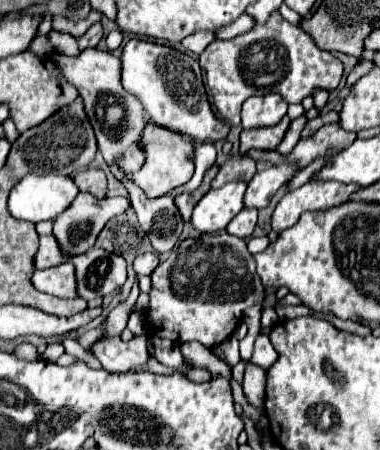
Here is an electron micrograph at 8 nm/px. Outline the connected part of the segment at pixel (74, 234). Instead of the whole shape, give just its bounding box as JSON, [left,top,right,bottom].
[53,192,131,254]

